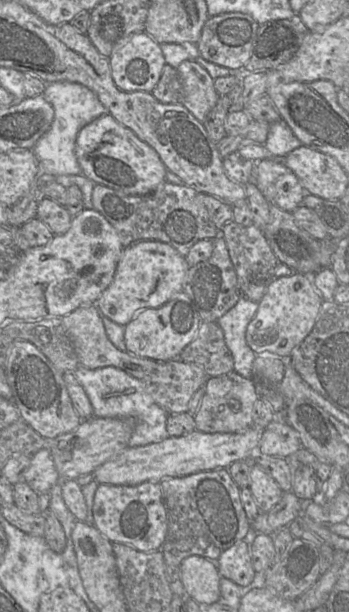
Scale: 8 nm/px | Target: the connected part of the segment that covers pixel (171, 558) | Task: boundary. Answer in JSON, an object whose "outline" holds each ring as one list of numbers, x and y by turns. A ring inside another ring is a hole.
{"outline":[[226,469,202,471,184,477,167,478,159,482,167,512,168,530,160,548,167,566,179,565,189,556,201,556,216,561,220,555,236,543,246,541,256,534,240,500,240,488]]}

